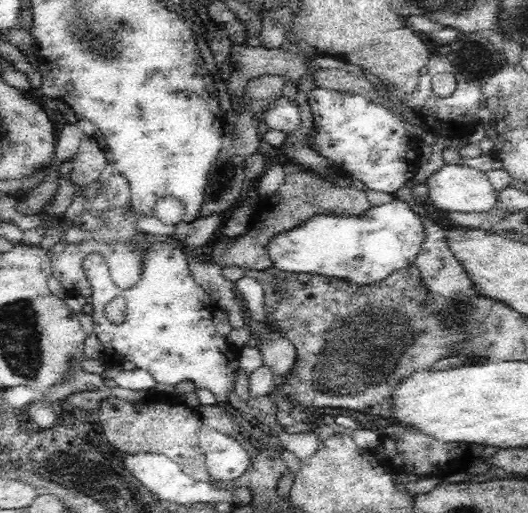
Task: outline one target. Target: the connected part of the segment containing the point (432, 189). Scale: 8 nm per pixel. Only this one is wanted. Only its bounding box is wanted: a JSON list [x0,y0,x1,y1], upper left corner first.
[424,163,496,213]

